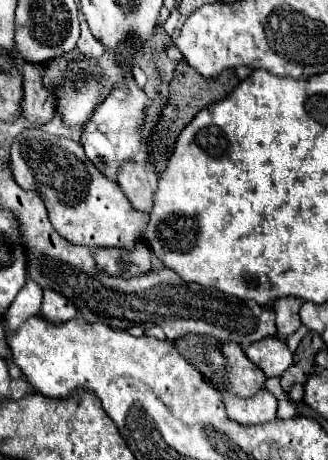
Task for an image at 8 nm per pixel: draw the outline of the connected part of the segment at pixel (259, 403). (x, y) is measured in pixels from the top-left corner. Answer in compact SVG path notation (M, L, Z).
M223 393L223 401L229 417L243 425L267 423L277 417L277 397L273 393L255 393L247 399Z

